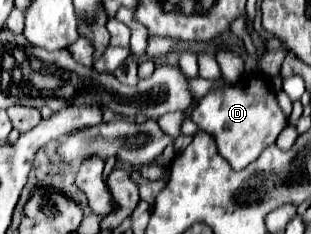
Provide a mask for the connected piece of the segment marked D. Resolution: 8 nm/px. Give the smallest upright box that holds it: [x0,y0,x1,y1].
[186,76,288,170]

